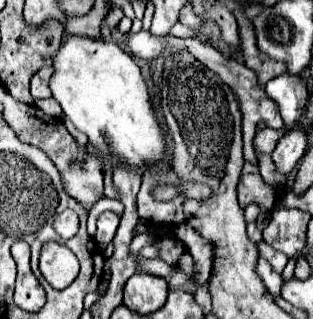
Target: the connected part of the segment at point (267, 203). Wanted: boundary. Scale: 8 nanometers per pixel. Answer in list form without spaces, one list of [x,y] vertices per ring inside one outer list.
[[[245,161],[243,165],[243,173],[241,173],[241,181],[239,181],[239,205],[241,207],[247,207],[249,203],[257,203],[261,211],[269,213],[275,205],[275,189],[269,187],[261,175],[259,175],[259,169]]]

